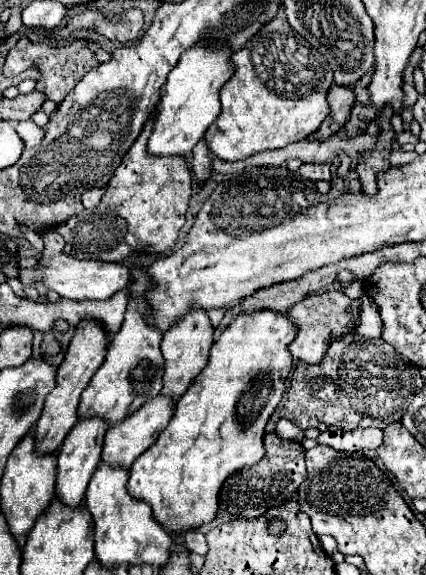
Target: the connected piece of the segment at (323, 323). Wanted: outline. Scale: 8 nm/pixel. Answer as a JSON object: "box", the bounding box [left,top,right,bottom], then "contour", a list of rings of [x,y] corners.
{"box":[288,290,360,364],"contour":[[[328,290],[322,294],[306,296],[304,300],[300,300],[298,304],[294,304],[288,310],[288,316],[300,328],[298,336],[290,344],[292,356],[302,360],[302,362],[308,362],[308,364],[320,364],[330,342],[354,332],[354,328],[358,326],[358,322],[360,322],[360,300],[348,298],[342,290]]]}

